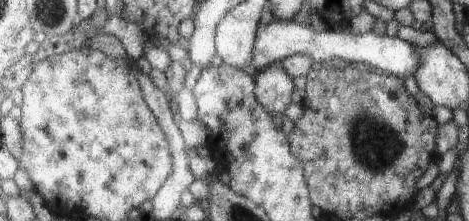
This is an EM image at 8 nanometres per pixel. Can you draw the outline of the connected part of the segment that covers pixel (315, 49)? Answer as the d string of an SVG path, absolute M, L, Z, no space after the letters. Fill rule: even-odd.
M273 18L267 24L260 24L256 32L254 49L252 54L251 68L256 72L266 69L273 58L273 62L279 58L279 62L284 62L295 54L305 53L309 58L315 61L330 60L336 62L336 59L342 58L350 64L365 64L378 68L379 72L391 74L396 77L413 75L417 70L420 58L418 50L408 41L399 39L399 37L389 37L379 30L368 31L358 35L351 33L335 33L325 30L321 33L314 32L311 26L301 26L295 19L282 20Z

